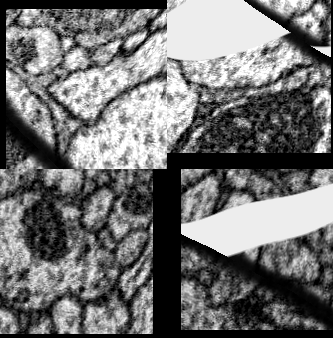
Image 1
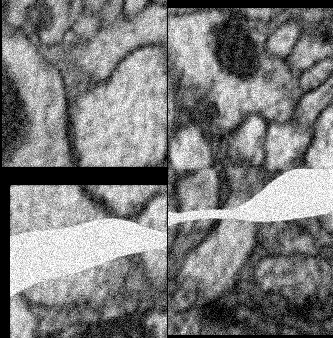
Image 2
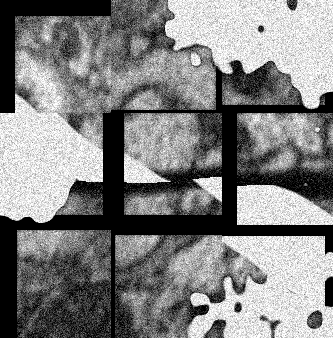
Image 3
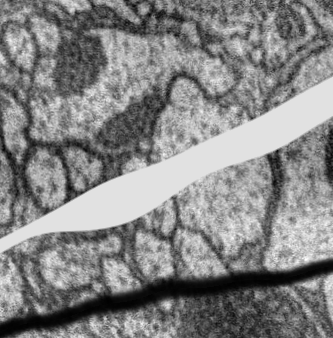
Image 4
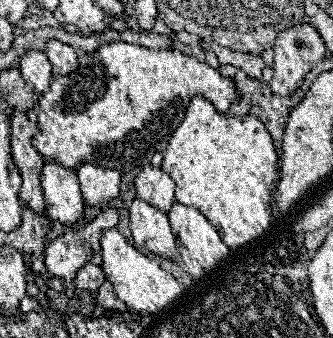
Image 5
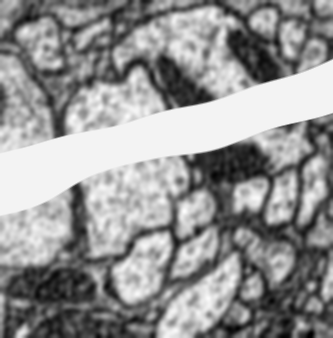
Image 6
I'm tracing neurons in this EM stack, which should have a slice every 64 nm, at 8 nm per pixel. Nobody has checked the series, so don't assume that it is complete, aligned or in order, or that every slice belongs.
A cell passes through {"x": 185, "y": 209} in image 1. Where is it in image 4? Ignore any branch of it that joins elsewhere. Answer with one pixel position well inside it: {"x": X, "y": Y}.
{"x": 155, "y": 257}

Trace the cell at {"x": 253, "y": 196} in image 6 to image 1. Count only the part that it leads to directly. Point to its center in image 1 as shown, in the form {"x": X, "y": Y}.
{"x": 67, "y": 312}

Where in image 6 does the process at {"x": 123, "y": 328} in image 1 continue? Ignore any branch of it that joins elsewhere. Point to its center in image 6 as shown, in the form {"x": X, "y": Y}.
{"x": 279, "y": 208}

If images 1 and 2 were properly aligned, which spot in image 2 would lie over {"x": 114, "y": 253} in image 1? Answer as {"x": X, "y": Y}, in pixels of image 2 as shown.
{"x": 299, "y": 77}

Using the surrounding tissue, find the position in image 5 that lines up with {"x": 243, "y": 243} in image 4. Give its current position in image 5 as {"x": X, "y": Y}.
{"x": 245, "y": 227}

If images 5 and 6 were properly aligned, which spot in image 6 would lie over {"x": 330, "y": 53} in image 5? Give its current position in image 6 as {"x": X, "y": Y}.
{"x": 4, "y": 33}

